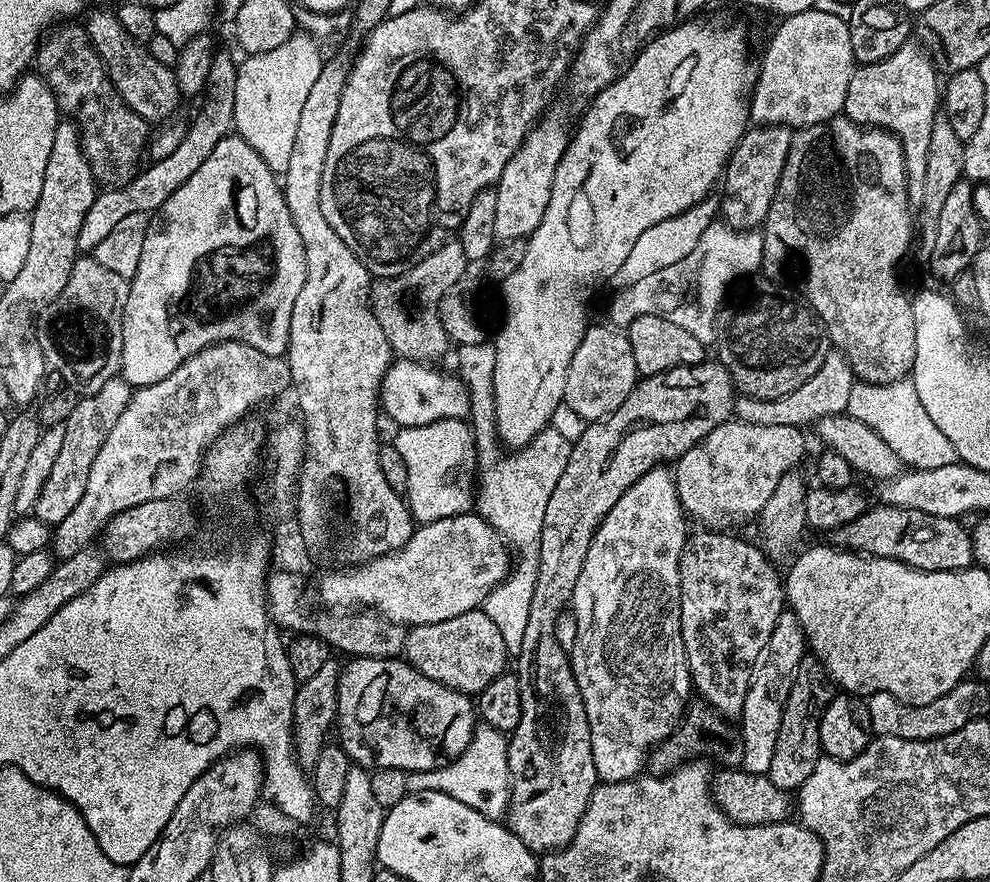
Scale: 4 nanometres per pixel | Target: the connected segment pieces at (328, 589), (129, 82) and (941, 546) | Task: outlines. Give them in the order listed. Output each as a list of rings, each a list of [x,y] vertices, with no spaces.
[[[479,515],[438,518],[438,522],[419,525],[396,552],[349,567],[348,573],[326,573],[320,580],[320,600],[328,610],[375,610],[387,620],[405,626],[446,622],[446,618],[477,611],[487,596],[507,579],[510,573],[508,554],[510,548],[503,537]]]
[[[115,11],[94,13],[86,23],[86,31],[94,50],[102,58],[112,85],[116,87],[126,106],[130,106],[130,110],[149,122],[164,120],[175,114],[176,107],[182,100],[175,71],[169,65],[158,62],[158,58],[154,58],[154,54],[150,54],[143,43],[128,34]]]
[[[877,503],[875,507],[865,507],[854,522],[846,522],[846,526],[831,533],[831,543],[849,552],[897,560],[923,572],[953,572],[973,567],[972,533],[960,525],[963,523],[959,519],[922,514],[922,510],[906,510],[889,504]]]

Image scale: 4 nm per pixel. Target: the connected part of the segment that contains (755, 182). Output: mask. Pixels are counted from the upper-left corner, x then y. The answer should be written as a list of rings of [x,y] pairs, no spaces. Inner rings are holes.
[[[784,125],[756,126],[745,131],[722,177],[724,194],[720,196],[723,221],[740,231],[753,231],[761,227],[776,198],[778,182],[788,160],[793,131]]]

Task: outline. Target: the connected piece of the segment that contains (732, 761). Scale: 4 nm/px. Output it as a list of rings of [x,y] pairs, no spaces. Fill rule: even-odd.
[[[696,698],[687,705],[680,723],[671,734],[648,753],[646,768],[654,776],[666,776],[675,768],[680,768],[692,760],[711,762],[713,765],[720,764],[716,766],[724,770],[740,768],[743,745],[744,743],[740,741],[740,733],[734,727],[733,721],[725,718],[720,712],[714,711],[703,700]]]

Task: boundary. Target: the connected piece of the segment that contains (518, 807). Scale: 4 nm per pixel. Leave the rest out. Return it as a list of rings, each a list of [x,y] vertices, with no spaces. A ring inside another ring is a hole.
[[[705,362],[695,368],[671,368],[637,379],[626,402],[622,402],[622,406],[618,406],[618,410],[611,412],[605,420],[589,423],[585,433],[573,443],[566,470],[554,488],[542,523],[537,586],[534,587],[529,621],[518,655],[522,718],[510,733],[508,742],[508,773],[512,775],[512,793],[508,799],[506,823],[512,833],[522,838],[525,846],[534,853],[556,852],[572,841],[598,783],[582,694],[574,678],[569,653],[555,636],[556,619],[560,611],[563,608],[565,611],[566,606],[572,603],[572,591],[574,586],[578,586],[578,574],[582,574],[582,562],[586,562],[586,550],[590,550],[596,527],[606,518],[614,502],[618,502],[618,498],[622,498],[622,494],[626,494],[626,490],[630,490],[630,486],[634,486],[642,474],[679,460],[686,450],[702,442],[710,430],[733,419],[737,399],[738,389],[732,375],[719,362]]]

